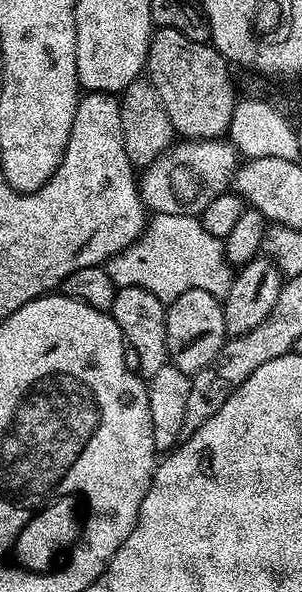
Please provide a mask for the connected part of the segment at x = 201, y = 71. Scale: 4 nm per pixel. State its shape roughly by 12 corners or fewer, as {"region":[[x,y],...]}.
{"region":[[168,27],[145,75],[176,136],[221,139],[237,100],[210,42]]}

